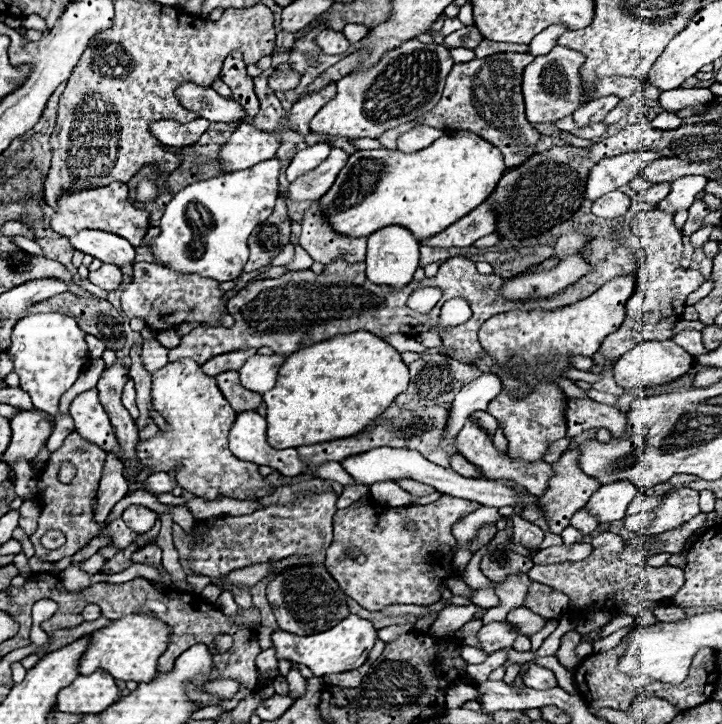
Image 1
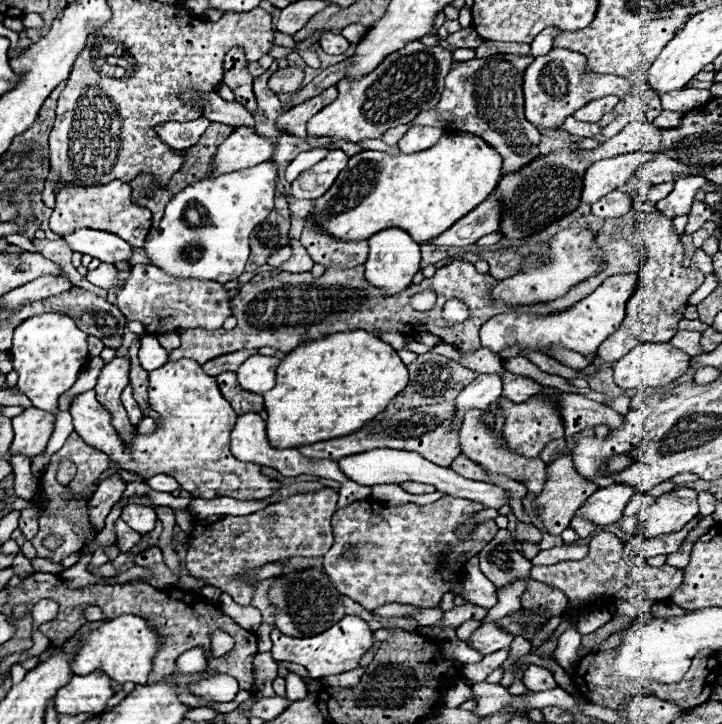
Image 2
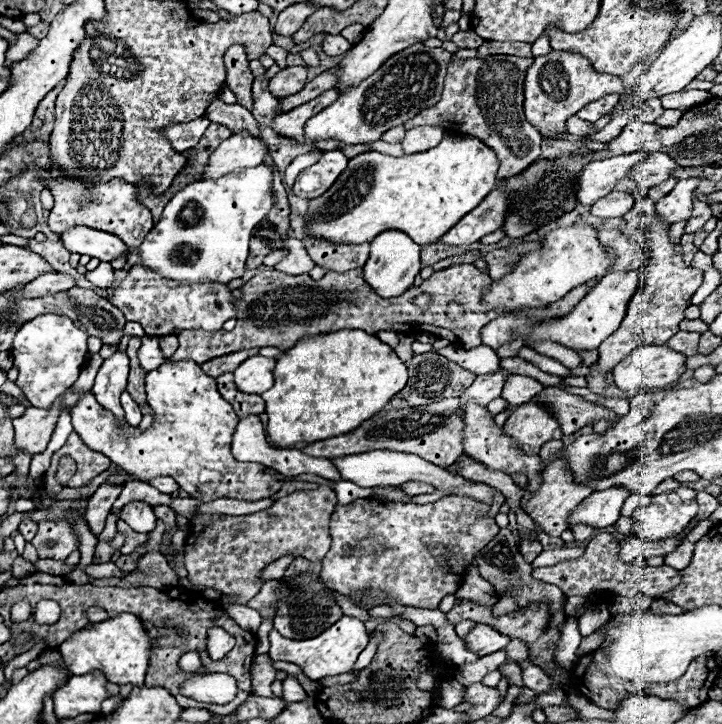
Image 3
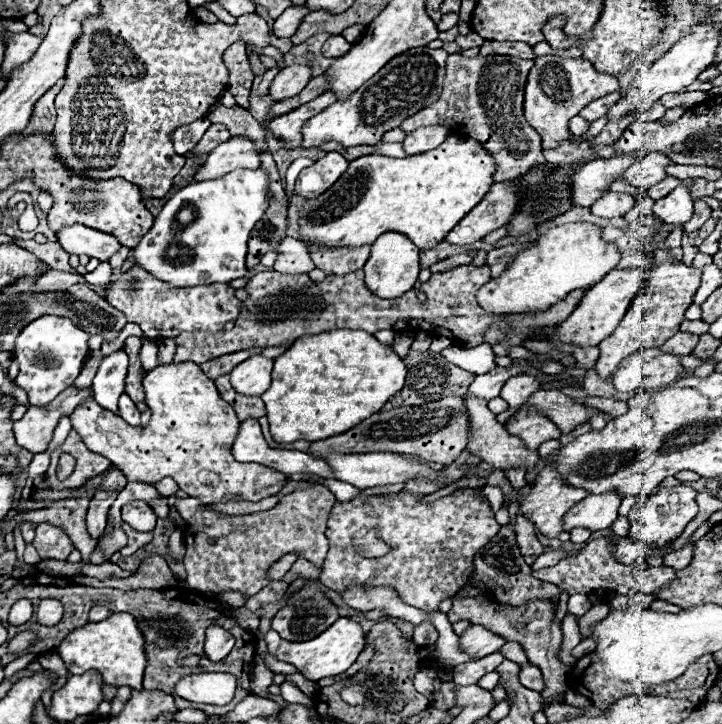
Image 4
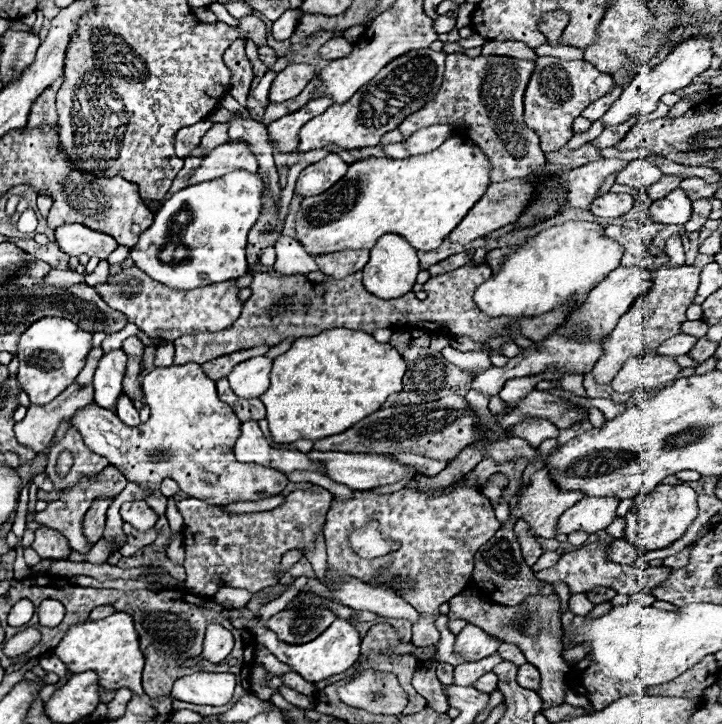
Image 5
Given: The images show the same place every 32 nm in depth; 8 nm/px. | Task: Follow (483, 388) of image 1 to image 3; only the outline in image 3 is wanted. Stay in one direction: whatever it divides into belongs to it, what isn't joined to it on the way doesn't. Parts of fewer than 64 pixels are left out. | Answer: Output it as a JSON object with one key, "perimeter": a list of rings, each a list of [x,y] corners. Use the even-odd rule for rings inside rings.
{"perimeter":[[[498,370],[498,372],[492,372],[492,374],[482,374],[482,376],[476,376],[476,380],[472,382],[472,386],[468,386],[468,390],[460,396],[460,404],[468,404],[470,400],[486,406],[490,400],[498,398],[500,392],[502,392],[502,386],[504,386],[504,380],[508,378],[508,370]]]}

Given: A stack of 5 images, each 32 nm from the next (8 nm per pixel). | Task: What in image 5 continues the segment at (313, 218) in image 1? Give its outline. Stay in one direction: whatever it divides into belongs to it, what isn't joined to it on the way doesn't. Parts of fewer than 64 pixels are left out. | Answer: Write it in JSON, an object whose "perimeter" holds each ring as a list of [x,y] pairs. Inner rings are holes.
{"perimeter":[[[350,250],[350,252],[338,252],[338,254],[324,254],[314,256],[320,270],[336,280],[342,280],[344,276],[350,276],[352,272],[360,272],[364,264],[368,264],[370,254],[368,250]]]}

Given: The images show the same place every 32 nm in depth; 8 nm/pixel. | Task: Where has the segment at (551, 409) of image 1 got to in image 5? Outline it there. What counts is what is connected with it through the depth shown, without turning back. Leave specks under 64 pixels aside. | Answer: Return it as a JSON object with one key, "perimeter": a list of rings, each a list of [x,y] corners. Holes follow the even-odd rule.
{"perimeter":[[[528,418],[528,420],[512,426],[512,432],[518,438],[524,438],[526,442],[530,442],[532,448],[538,448],[538,444],[542,440],[558,438],[558,428],[552,422],[542,420],[542,418]]]}

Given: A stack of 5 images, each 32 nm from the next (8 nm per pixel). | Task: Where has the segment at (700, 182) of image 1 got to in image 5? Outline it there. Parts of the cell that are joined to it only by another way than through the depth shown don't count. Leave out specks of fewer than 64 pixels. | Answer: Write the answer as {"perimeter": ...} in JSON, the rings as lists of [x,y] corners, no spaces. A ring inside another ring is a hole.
{"perimeter":[[[672,190],[668,196],[654,200],[650,206],[650,220],[656,224],[686,224],[690,220],[692,202],[686,192]]]}

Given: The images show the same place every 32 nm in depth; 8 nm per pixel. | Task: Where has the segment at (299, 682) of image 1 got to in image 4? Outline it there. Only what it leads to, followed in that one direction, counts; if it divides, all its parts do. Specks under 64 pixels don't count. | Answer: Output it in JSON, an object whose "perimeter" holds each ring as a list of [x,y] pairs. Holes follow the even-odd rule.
{"perimeter":[[[282,682],[280,692],[282,692],[282,698],[284,698],[288,704],[304,704],[304,706],[314,706],[312,698],[308,698],[306,694],[302,694],[296,686],[292,686],[292,684],[288,684],[288,682]]]}

